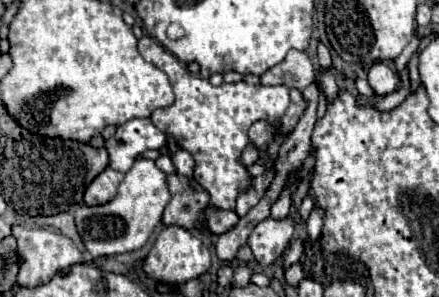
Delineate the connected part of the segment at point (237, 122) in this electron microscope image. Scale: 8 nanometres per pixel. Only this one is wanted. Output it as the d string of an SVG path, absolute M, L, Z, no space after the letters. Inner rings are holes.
M146 34L138 40L138 50L146 62L152 62L168 74L176 94L174 104L154 110L150 120L158 130L174 136L176 142L192 154L196 162L194 180L210 194L210 206L232 210L236 198L252 188L252 176L242 164L242 152L250 144L250 124L266 120L272 126L278 126L290 106L290 90L286 86L250 86L246 82L212 86L208 80L192 76L176 56Z

